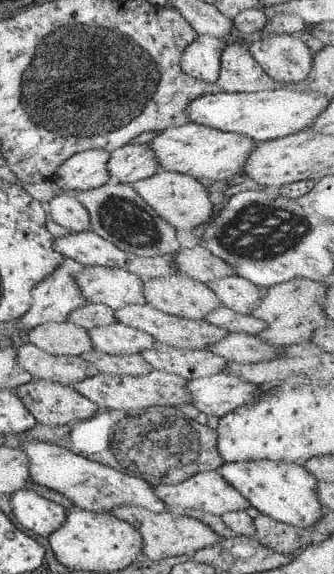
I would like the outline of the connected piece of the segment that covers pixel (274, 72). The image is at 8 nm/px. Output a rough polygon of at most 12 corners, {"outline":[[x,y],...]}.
{"outline":[[280,33],[249,44],[264,72],[279,83],[310,76],[313,52]]}

